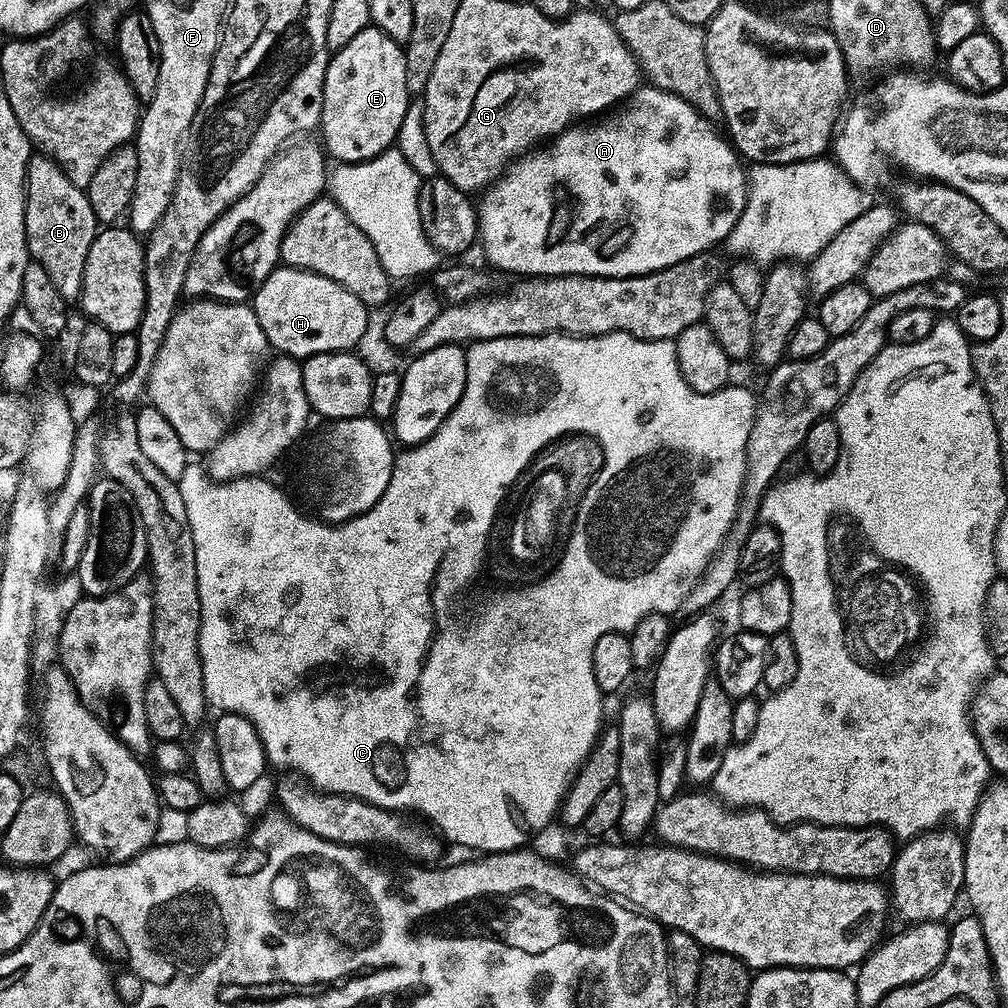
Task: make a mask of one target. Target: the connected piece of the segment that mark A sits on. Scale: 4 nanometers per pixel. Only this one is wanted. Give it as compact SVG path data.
M655 86L641 87L620 111L615 113L617 116L613 120L601 119L587 126L573 126L547 146L517 159L516 163L483 193L481 200L484 201L479 201L478 204L480 240L482 248L484 244L484 252L488 255L489 262L493 264L491 265L493 269L501 268L504 272L513 272L516 278L604 276L608 280L621 280L631 276L648 276L652 272L661 272L670 266L678 266L678 262L686 262L698 254L713 251L717 247L715 244L723 245L727 241L728 235L738 226L746 210L750 176L746 168L744 172L746 164L740 153L723 135L720 137L716 133L717 125L707 120L698 110L694 110L690 102Z

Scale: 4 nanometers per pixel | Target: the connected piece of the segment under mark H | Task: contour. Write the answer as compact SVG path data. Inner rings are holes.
M281 266L266 282L254 292L256 317L266 334L269 345L276 348L281 357L306 361L312 356L331 352L353 351L366 334L366 318L370 310L355 294L346 290L330 278L322 278L313 272L303 272L301 268Z

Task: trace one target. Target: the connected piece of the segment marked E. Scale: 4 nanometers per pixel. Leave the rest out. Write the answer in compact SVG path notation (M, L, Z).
M373 26L362 30L362 34L358 34L358 38L350 42L350 46L346 46L329 59L320 128L322 133L324 132L323 147L333 161L340 164L365 164L378 158L397 143L410 105L408 67L404 54L405 49L401 45Z

